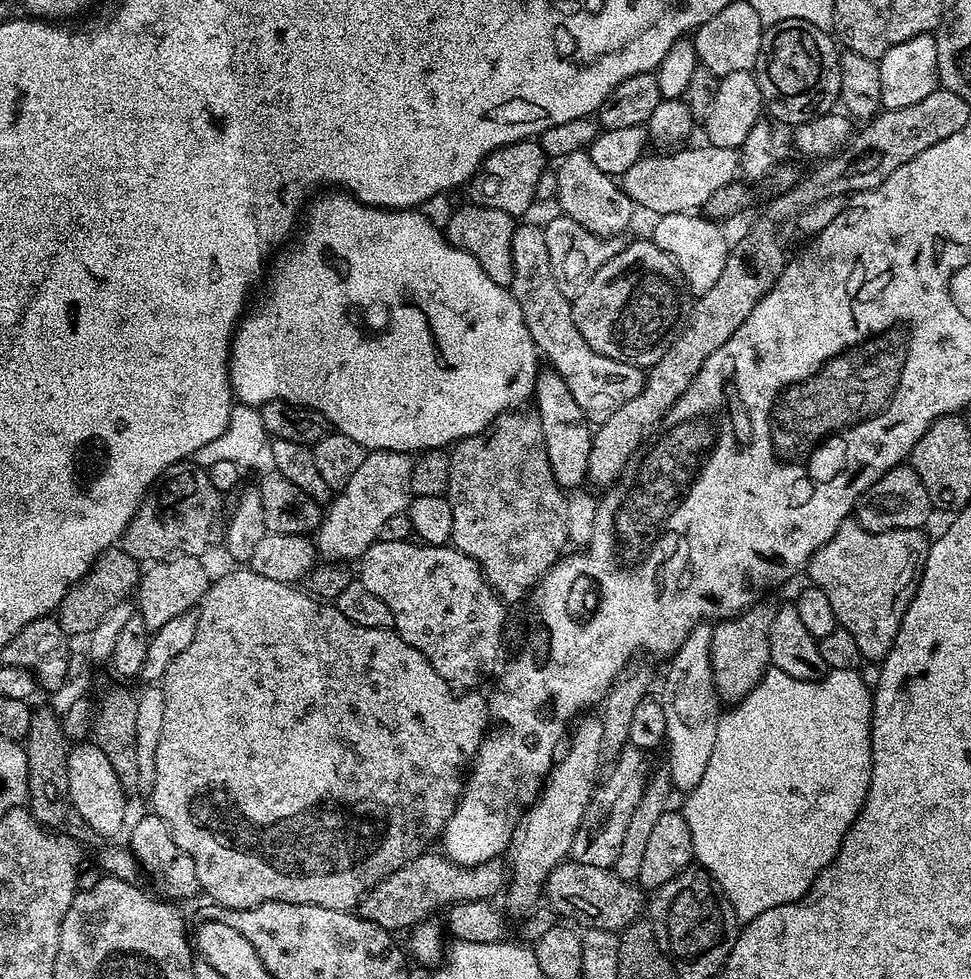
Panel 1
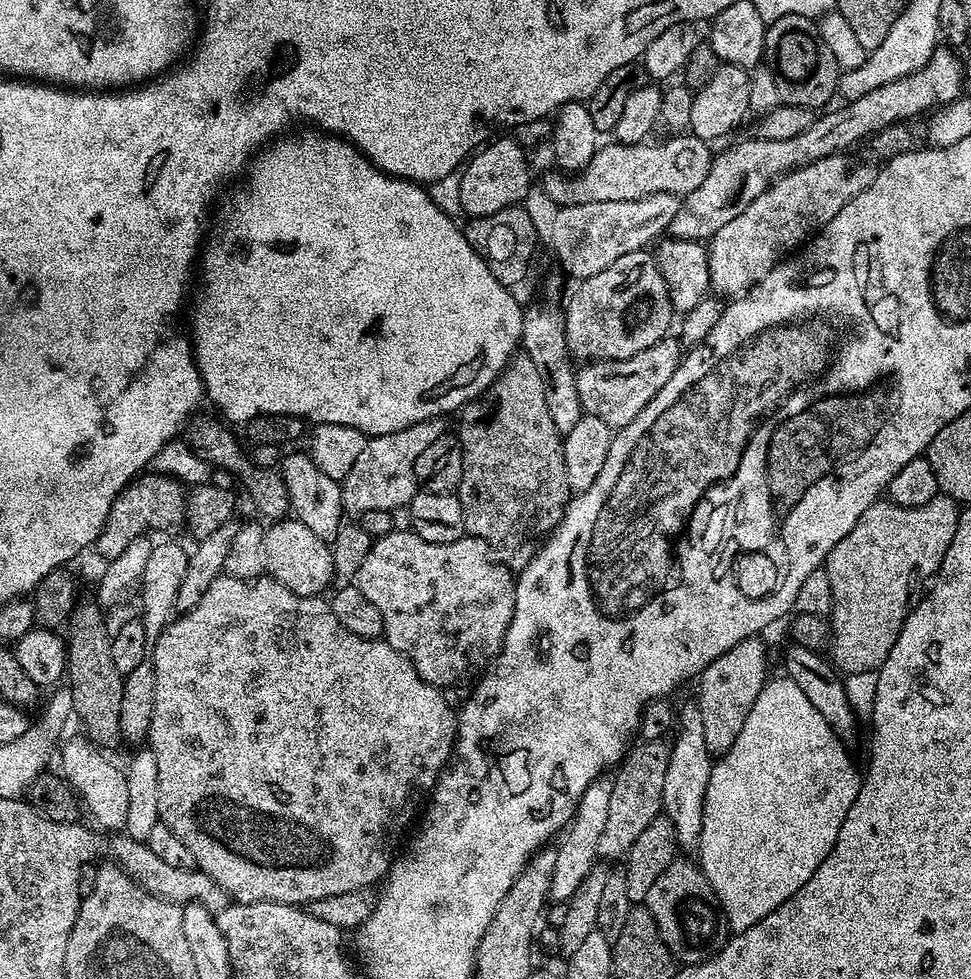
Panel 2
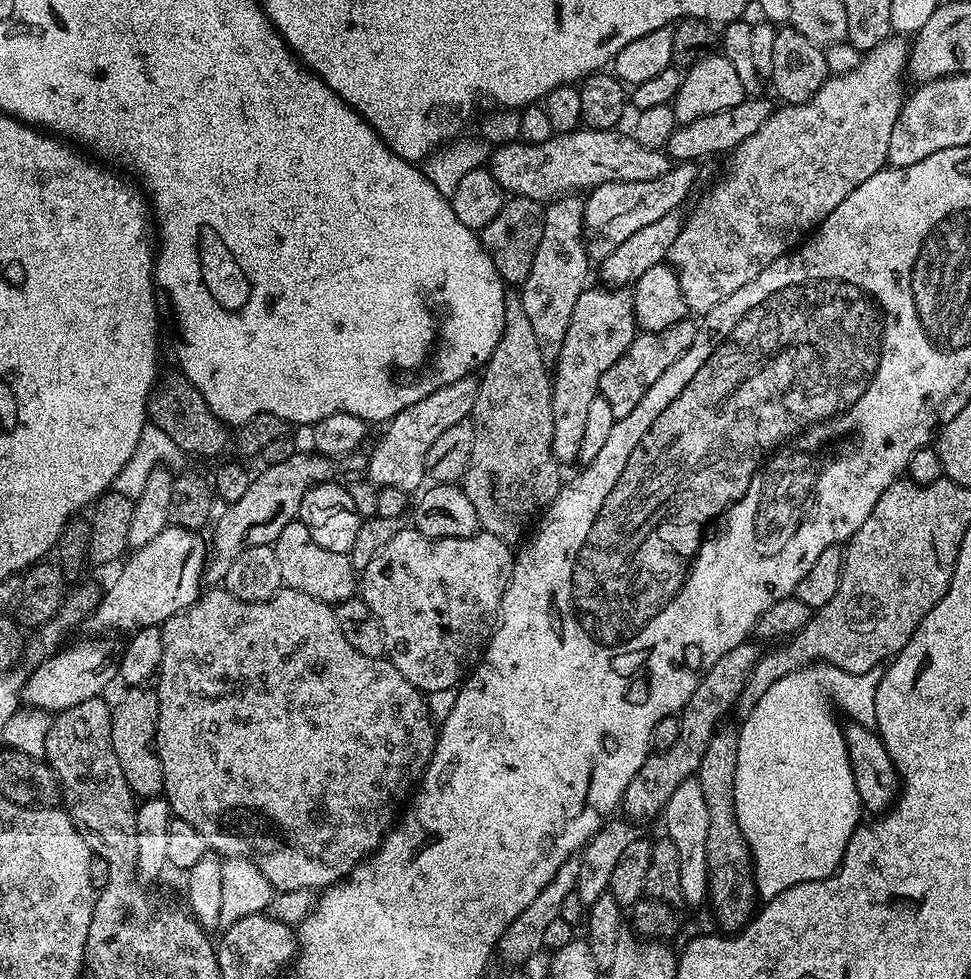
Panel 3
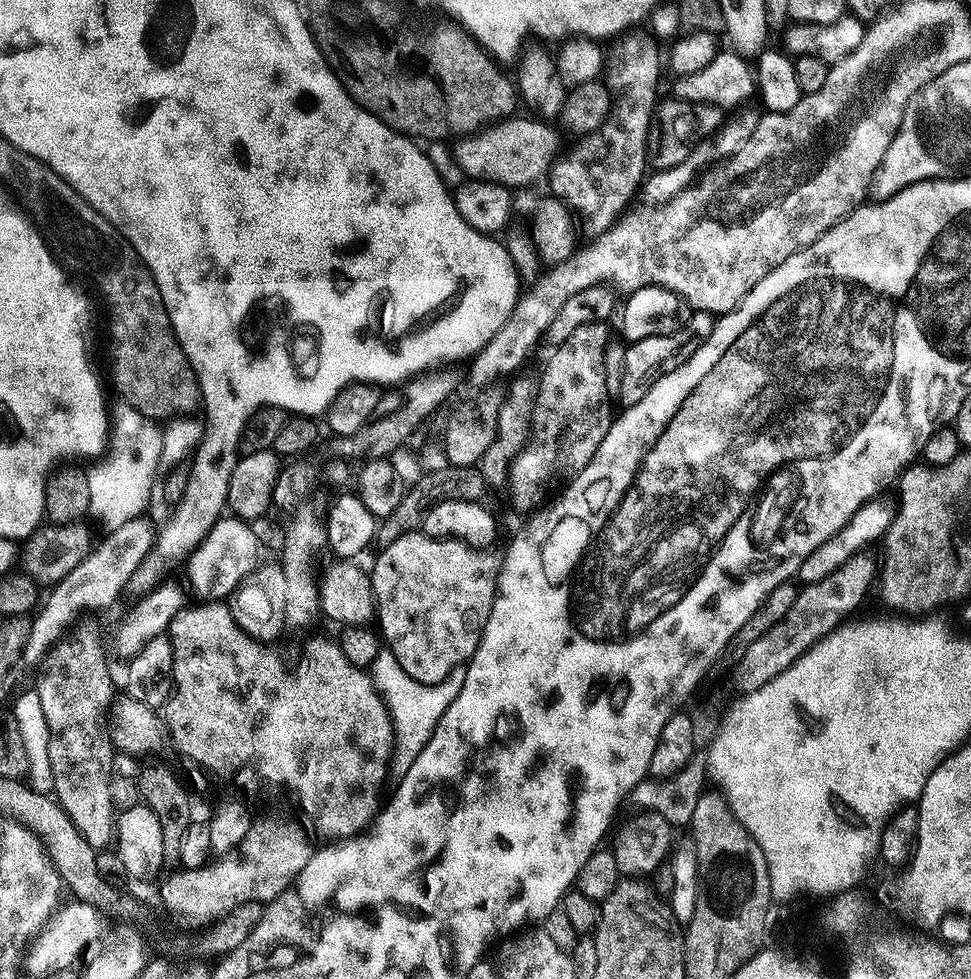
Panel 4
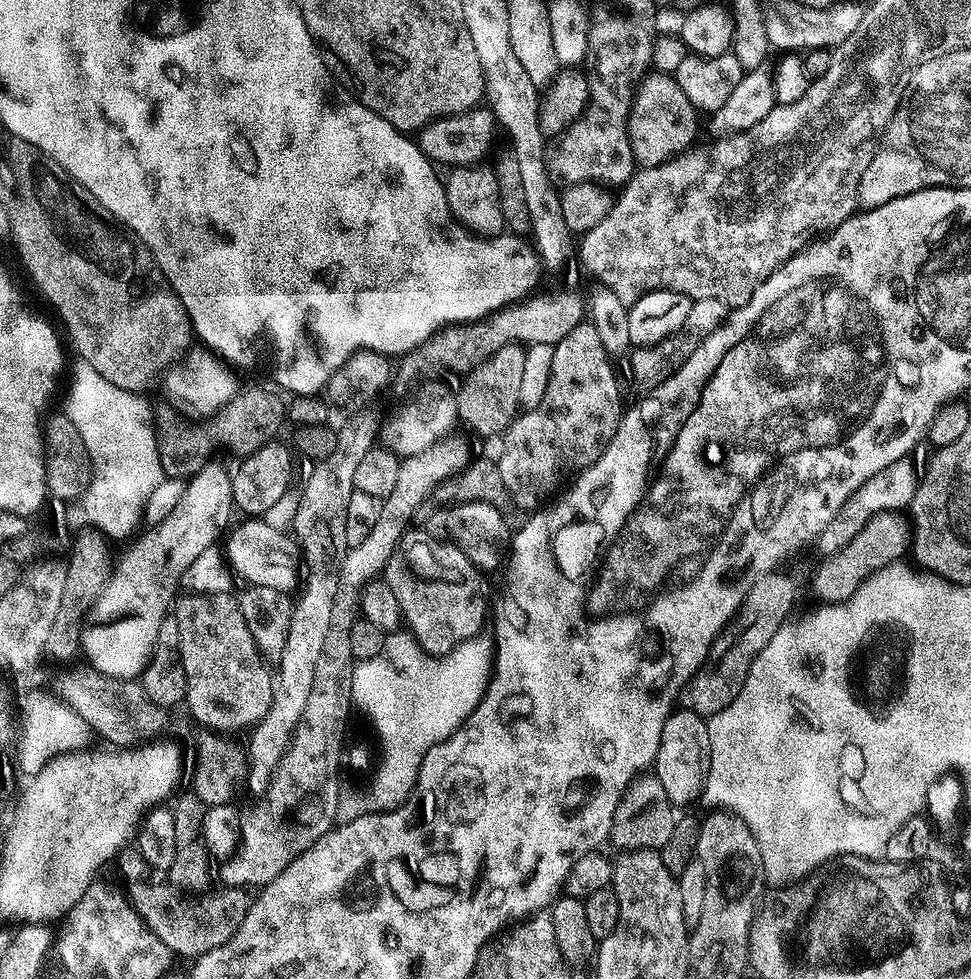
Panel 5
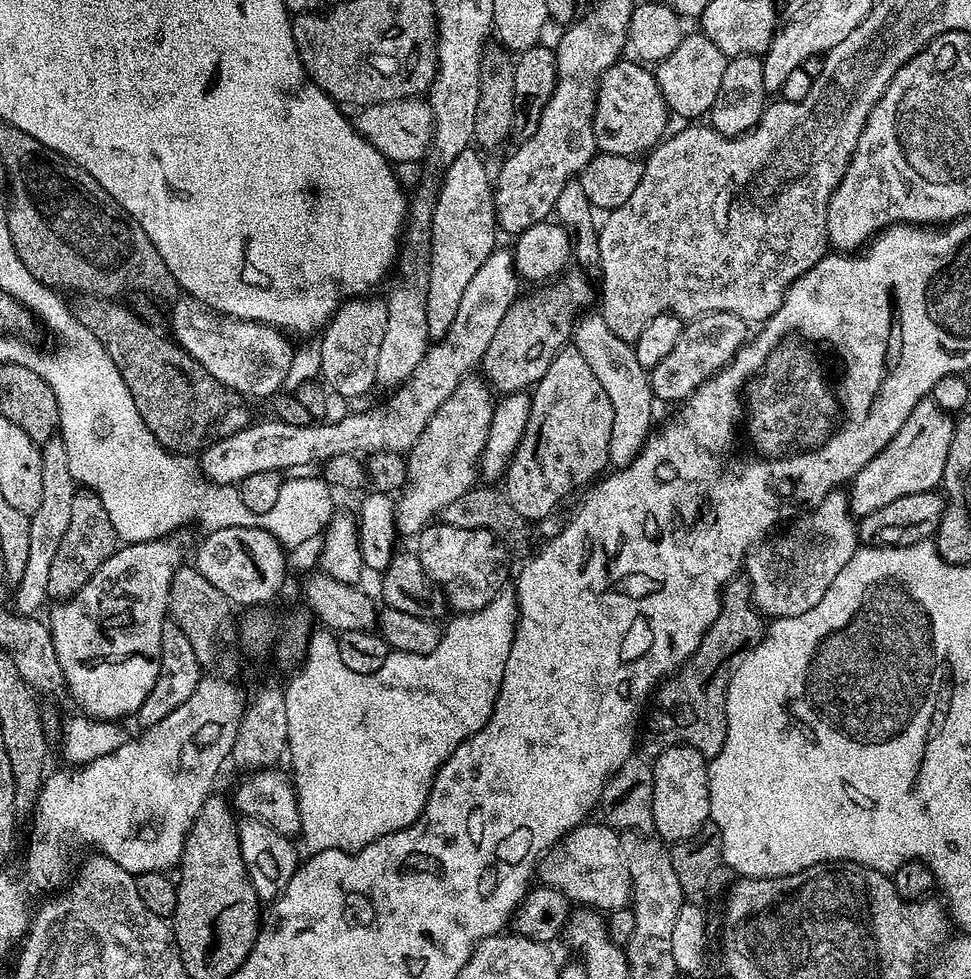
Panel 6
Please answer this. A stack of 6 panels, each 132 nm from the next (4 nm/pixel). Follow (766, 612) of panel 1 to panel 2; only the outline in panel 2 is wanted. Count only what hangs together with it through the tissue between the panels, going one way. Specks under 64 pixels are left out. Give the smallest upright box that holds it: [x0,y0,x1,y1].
[698,638,769,758]

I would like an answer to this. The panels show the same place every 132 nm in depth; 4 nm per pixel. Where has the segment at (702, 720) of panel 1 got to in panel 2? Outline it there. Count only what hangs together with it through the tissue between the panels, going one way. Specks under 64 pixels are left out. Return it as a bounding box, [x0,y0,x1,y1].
[660,702,712,849]

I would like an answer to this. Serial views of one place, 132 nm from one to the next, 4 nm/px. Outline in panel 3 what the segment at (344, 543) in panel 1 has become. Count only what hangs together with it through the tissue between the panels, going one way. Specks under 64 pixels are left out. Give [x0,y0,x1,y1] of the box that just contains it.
[367,375,479,494]

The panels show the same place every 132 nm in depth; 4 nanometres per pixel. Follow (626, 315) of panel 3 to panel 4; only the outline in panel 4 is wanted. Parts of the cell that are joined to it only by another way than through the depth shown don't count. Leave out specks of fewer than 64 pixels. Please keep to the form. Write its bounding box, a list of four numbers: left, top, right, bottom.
[510,323,610,514]

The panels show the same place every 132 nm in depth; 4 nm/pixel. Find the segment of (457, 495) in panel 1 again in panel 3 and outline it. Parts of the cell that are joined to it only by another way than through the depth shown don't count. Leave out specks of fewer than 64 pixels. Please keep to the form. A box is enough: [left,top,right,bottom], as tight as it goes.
[462,290,562,542]

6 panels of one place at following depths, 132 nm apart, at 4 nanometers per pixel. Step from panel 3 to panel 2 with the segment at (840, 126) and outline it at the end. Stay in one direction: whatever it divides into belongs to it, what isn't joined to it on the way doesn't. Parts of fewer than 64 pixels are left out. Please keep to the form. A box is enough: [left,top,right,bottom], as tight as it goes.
[707,154,873,298]

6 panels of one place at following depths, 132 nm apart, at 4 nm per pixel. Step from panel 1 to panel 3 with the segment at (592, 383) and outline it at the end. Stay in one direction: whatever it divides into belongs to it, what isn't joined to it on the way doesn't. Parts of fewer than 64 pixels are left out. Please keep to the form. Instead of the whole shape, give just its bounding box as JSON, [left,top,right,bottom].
[598,318,697,421]

